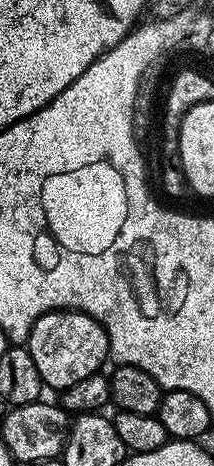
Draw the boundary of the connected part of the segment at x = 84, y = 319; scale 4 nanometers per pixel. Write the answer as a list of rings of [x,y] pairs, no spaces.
[[[65,309],[52,311],[34,321],[32,332],[28,334],[26,344],[34,357],[34,365],[40,370],[40,379],[45,388],[63,389],[78,385],[82,377],[101,370],[106,359],[106,329],[94,317],[81,311]]]

